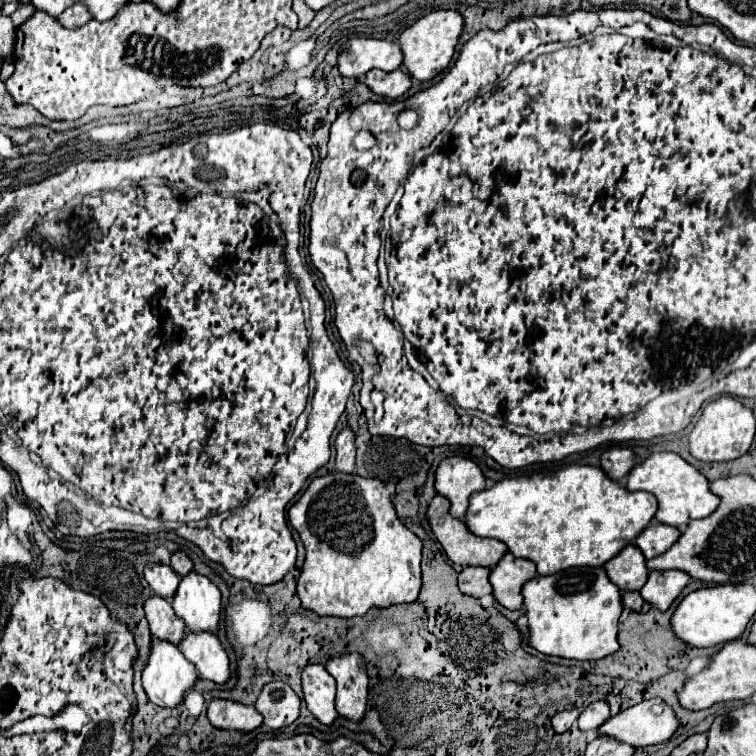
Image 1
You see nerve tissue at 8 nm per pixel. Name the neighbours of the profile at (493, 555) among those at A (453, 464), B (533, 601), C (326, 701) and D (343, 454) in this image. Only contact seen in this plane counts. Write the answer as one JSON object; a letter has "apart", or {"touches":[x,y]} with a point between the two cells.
{"A":{"touches":[450,506]},"B":"apart","C":"apart","D":"apart"}

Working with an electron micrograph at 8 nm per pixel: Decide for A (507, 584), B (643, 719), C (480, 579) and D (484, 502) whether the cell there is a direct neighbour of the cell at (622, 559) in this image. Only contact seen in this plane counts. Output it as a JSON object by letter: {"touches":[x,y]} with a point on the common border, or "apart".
{"A":"apart","B":"apart","C":"apart","D":{"touches":[617,553]}}

